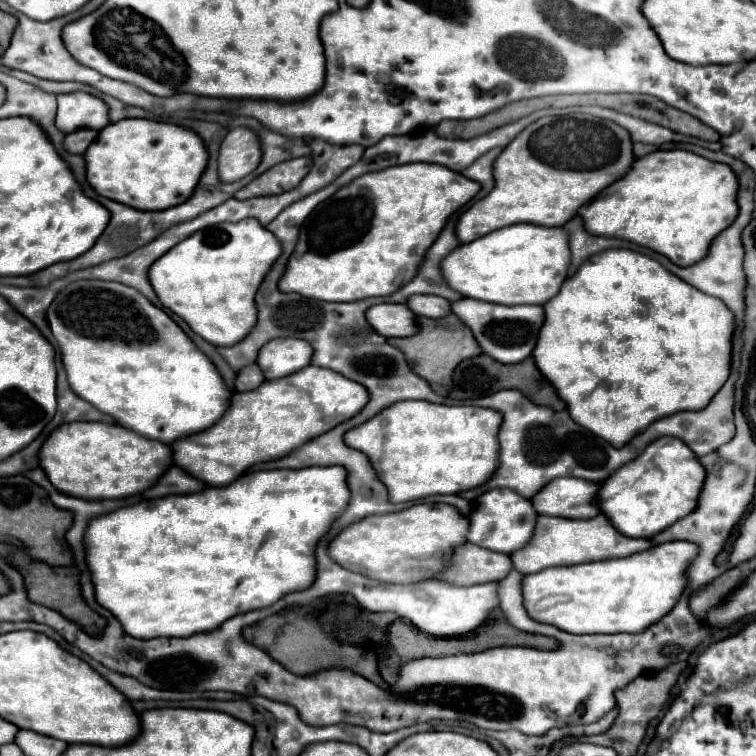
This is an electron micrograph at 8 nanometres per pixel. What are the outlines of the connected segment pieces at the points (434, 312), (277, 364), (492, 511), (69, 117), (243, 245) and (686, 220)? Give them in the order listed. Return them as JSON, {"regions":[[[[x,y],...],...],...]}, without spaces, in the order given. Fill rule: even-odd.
{"regions":[[[[416,294],[406,300],[406,306],[416,314],[416,316],[426,316],[426,318],[442,318],[450,312],[450,302],[440,298],[440,296],[428,296],[428,294]]],[[[274,338],[260,348],[256,364],[266,380],[276,380],[306,368],[312,358],[312,346],[300,338]]],[[[496,488],[496,490],[488,490],[484,494],[480,494],[474,502],[472,502],[472,512],[468,516],[468,532],[466,532],[466,540],[494,550],[494,552],[504,552],[504,554],[512,554],[516,550],[520,550],[522,546],[528,544],[532,532],[534,532],[534,522],[536,516],[532,512],[532,502],[522,498],[520,494],[508,490],[508,488]]],[[[88,92],[58,94],[58,116],[56,126],[64,132],[74,132],[80,128],[102,130],[110,124],[108,106],[98,96]]],[[[258,220],[222,222],[170,248],[148,268],[148,280],[162,306],[178,314],[198,336],[214,346],[228,346],[242,340],[256,324],[254,294],[276,256],[280,256],[280,244]]],[[[654,150],[636,158],[622,178],[580,206],[578,216],[586,232],[594,236],[634,242],[664,254],[678,266],[696,264],[712,236],[736,218],[736,176],[726,164],[710,162],[688,150]]]]}

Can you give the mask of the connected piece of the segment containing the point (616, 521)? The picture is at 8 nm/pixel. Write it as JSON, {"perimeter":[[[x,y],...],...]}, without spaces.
{"perimeter":[[[662,436],[650,442],[638,458],[620,466],[600,484],[598,506],[620,534],[648,538],[672,526],[696,508],[696,496],[700,494],[704,476],[706,472],[702,464],[682,440]]]}

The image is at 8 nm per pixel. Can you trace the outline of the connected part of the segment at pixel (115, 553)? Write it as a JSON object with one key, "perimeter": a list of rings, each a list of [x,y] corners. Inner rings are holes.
{"perimeter":[[[310,466],[300,470],[256,470],[228,486],[206,486],[192,494],[124,506],[88,522],[84,532],[94,596],[134,638],[210,632],[236,614],[266,608],[288,592],[308,588],[312,564],[316,562],[312,560],[312,548],[328,532],[332,520],[344,512],[344,504],[348,504],[344,468]]]}

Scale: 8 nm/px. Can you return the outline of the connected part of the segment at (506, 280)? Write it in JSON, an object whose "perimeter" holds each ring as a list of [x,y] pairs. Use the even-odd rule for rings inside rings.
{"perimeter":[[[514,224],[460,244],[440,262],[448,288],[464,298],[492,304],[546,304],[560,290],[568,274],[568,234],[561,227]]]}

